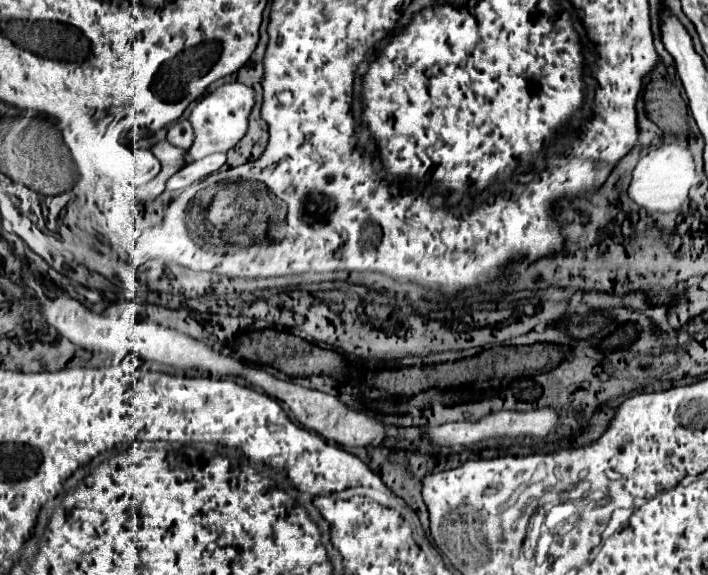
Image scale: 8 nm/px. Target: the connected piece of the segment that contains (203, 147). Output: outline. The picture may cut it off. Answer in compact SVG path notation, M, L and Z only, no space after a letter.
M231 82L219 86L215 92L199 100L199 104L193 108L189 120L195 128L195 142L186 156L186 163L192 163L213 152L227 152L231 150L247 132L249 128L249 114L255 106L255 90L241 82Z

